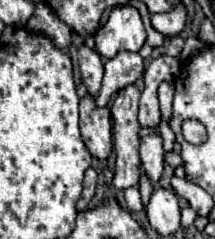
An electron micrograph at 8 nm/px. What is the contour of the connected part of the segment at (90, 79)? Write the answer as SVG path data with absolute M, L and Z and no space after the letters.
M80 43L76 49L78 49L78 65L80 65L82 81L84 81L86 89L88 89L88 93L98 95L100 83L102 83L102 75L104 75L102 59L94 49L90 49L84 43Z

